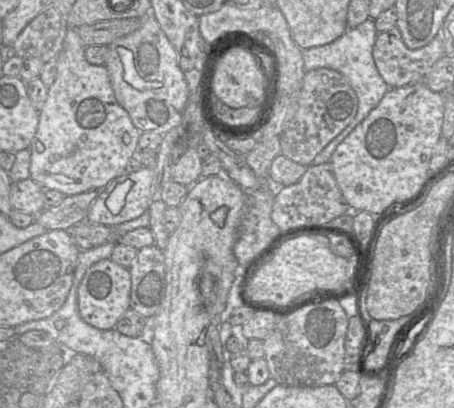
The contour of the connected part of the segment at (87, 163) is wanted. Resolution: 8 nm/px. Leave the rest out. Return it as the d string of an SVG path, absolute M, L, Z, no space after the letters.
M69 27L63 43L63 49L57 57L57 74L54 83L48 88L47 99L39 111L39 123L36 134L29 147L30 149L30 178L40 184L44 189L54 189L66 196L76 195L92 190L105 188L113 179L125 174L125 168L129 159L138 150L138 142L141 132L134 126L128 112L118 103L115 98L110 82L109 72L105 65L90 64L85 58L85 49L77 30Z

